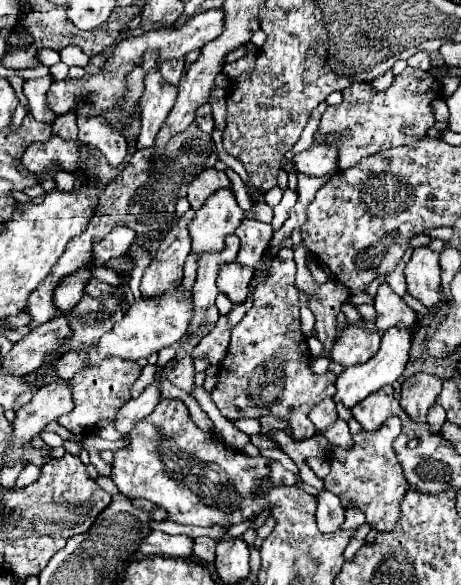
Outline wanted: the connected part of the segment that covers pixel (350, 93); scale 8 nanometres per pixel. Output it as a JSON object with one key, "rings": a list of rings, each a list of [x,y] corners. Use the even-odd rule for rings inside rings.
{"rings":[[[406,67],[386,91],[374,91],[370,87],[370,83],[354,83],[352,87],[344,89],[344,101],[338,107],[328,107],[324,111],[316,139],[326,137],[330,143],[336,143],[340,147],[340,163],[338,163],[340,169],[354,167],[360,159],[364,159],[368,155],[374,155],[374,153],[384,151],[384,149],[416,143],[418,139],[426,137],[426,129],[434,125],[430,101],[436,95],[438,97],[442,95],[442,91],[436,93],[436,79],[428,71],[420,71],[420,69],[412,69],[412,67]]]}

